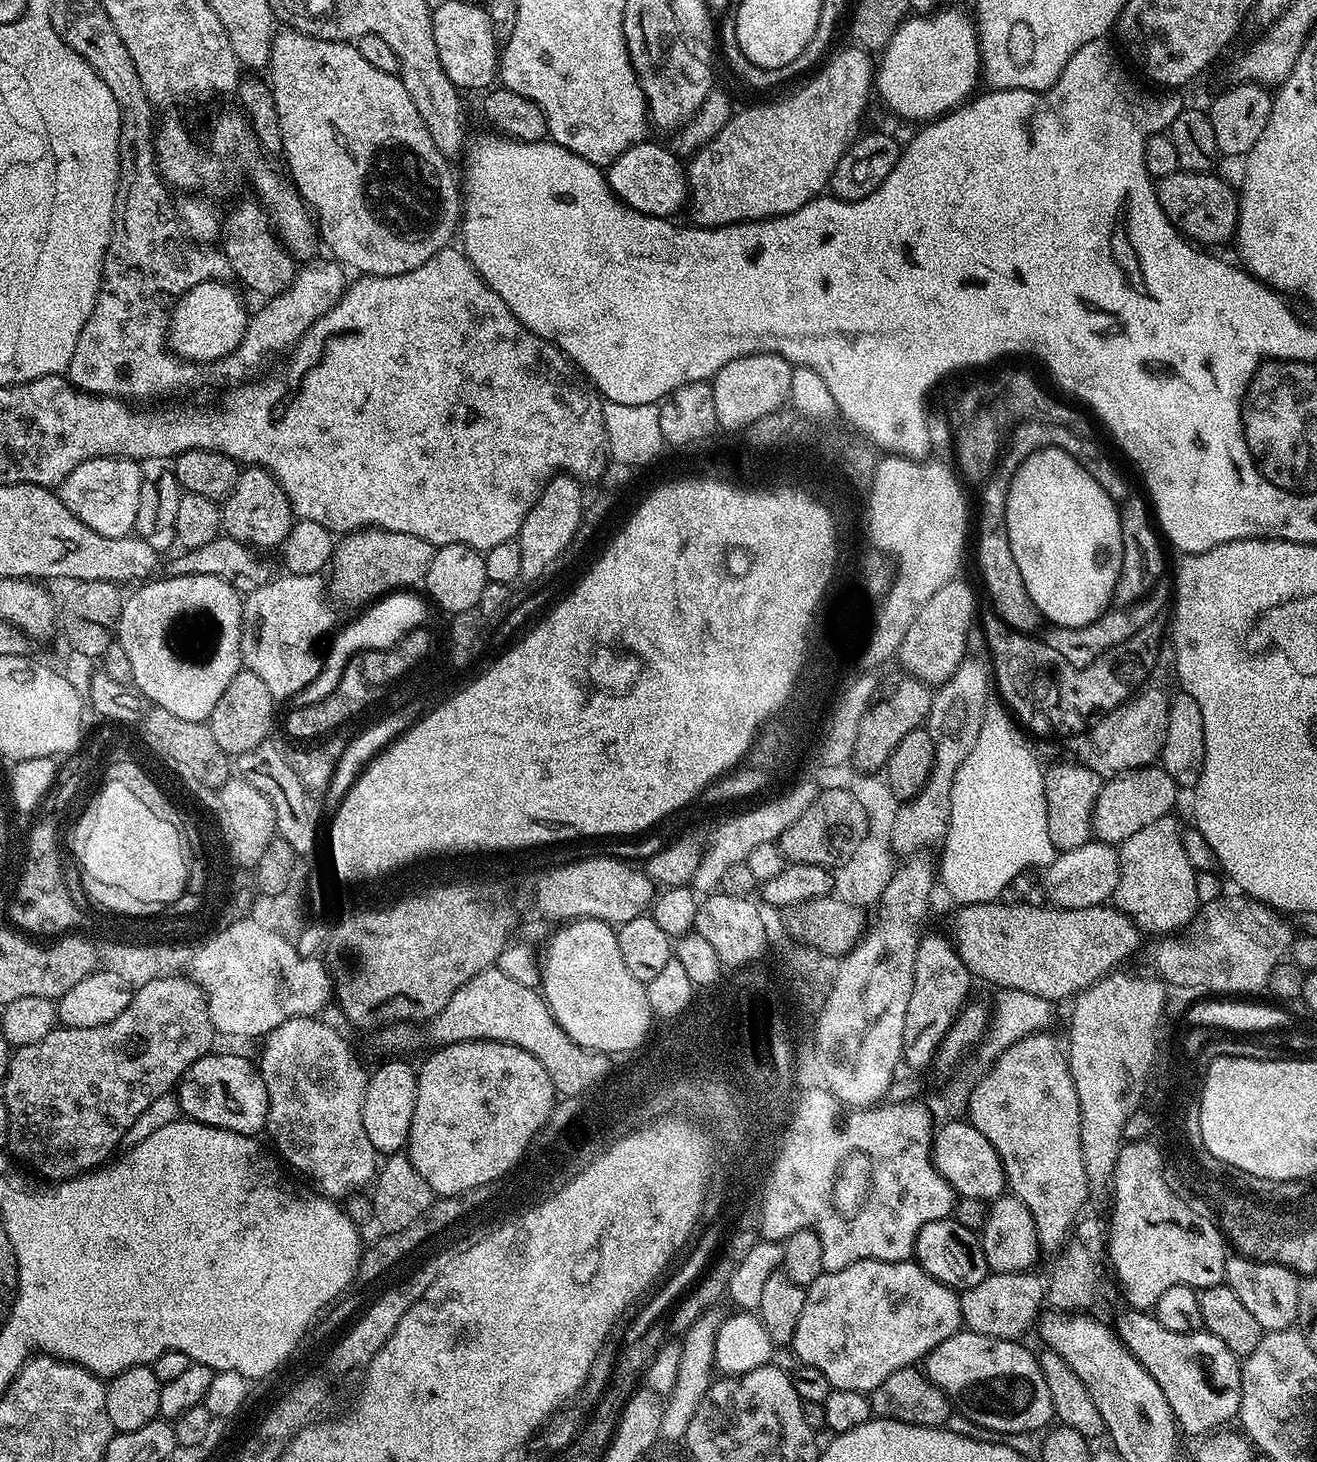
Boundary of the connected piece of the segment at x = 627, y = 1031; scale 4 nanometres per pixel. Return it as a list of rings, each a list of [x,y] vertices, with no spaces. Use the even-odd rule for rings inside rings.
[[[573,920],[557,927],[546,941],[542,952],[539,991],[553,1018],[574,1043],[593,1052],[632,1052],[648,1036],[654,1017],[648,1001],[645,981],[634,978],[626,962],[622,962],[622,950],[618,950],[617,929],[605,920]]]

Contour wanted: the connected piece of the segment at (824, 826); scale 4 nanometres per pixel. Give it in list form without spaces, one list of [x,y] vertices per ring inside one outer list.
[[[826,789],[816,801],[785,830],[778,841],[785,861],[793,864],[839,866],[851,858],[867,834],[867,812],[856,794],[846,789]]]

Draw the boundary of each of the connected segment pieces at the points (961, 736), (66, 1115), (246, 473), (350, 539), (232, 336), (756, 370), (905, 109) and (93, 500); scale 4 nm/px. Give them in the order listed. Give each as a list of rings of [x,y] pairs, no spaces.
[[[965,658],[949,680],[935,689],[932,709],[926,721],[926,729],[934,744],[932,773],[916,796],[905,799],[899,805],[892,832],[892,847],[897,853],[923,852],[931,849],[931,844],[939,845],[943,841],[950,822],[954,778],[958,774],[958,766],[966,762],[966,754],[970,754],[970,750],[974,750],[974,742],[978,742],[984,714],[990,707],[988,691],[993,691],[993,688],[989,665],[985,661],[983,664],[980,660]]]
[[[171,974],[137,987],[130,998],[130,1006],[126,1006],[126,1010],[122,1010],[122,1014],[118,1014],[118,1018],[114,1018],[110,1022],[85,1028],[57,1026],[52,1029],[50,1034],[46,1034],[46,1038],[42,1038],[42,1042],[30,1042],[30,1046],[15,1049],[8,1062],[8,1073],[2,1077],[2,1084],[4,1084],[2,1099],[6,1102],[6,1110],[10,1114],[10,1134],[7,1146],[9,1155],[14,1160],[16,1158],[28,1164],[36,1173],[52,1182],[68,1179],[81,1172],[99,1167],[111,1157],[110,1152],[117,1145],[121,1145],[123,1139],[119,1133],[126,1134],[126,1130],[130,1130],[130,1126],[134,1126],[134,1118],[138,1118],[138,1114],[142,1114],[142,1110],[146,1110],[146,1106],[150,1106],[150,1102],[154,1102],[154,1098],[169,1095],[179,1085],[188,1067],[213,1051],[212,1039],[217,1039],[217,1036],[218,1033],[212,1026],[210,1010],[203,990],[187,975]]]
[[[255,466],[245,467],[239,473],[233,492],[222,501],[220,514],[223,535],[233,536],[238,542],[257,550],[279,549],[294,523],[294,513],[286,490],[268,469]]]
[[[359,528],[339,537],[332,554],[330,592],[348,604],[367,605],[397,590],[419,585],[428,573],[434,546],[414,534],[391,532],[385,528]]]
[[[220,279],[194,286],[172,305],[168,321],[168,346],[175,355],[193,362],[219,362],[235,353],[248,332],[248,312],[244,300]]]
[[[759,352],[726,362],[726,366],[722,366],[722,370],[718,370],[710,381],[714,390],[717,425],[721,429],[737,430],[787,405],[792,394],[792,369],[793,365],[773,352]]]
[[[942,8],[927,14],[909,15],[900,29],[892,35],[879,57],[881,60],[878,60],[878,67],[874,72],[875,95],[880,95],[885,106],[904,120],[931,122],[944,113],[961,107],[977,91],[976,83],[981,83],[980,38],[973,17],[969,13],[967,16],[960,8]]]
[[[99,456],[74,466],[58,486],[58,495],[70,514],[86,522],[90,530],[106,538],[122,538],[133,535],[143,481],[144,472],[137,461],[129,460],[127,456]]]

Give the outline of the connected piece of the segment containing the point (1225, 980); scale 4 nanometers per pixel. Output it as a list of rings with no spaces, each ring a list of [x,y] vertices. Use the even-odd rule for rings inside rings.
[[[1228,895],[1203,905],[1183,934],[1157,939],[1152,948],[1155,975],[1180,988],[1204,987],[1208,994],[1263,993],[1267,989],[1274,966],[1291,953],[1294,931],[1277,909],[1250,896]]]

